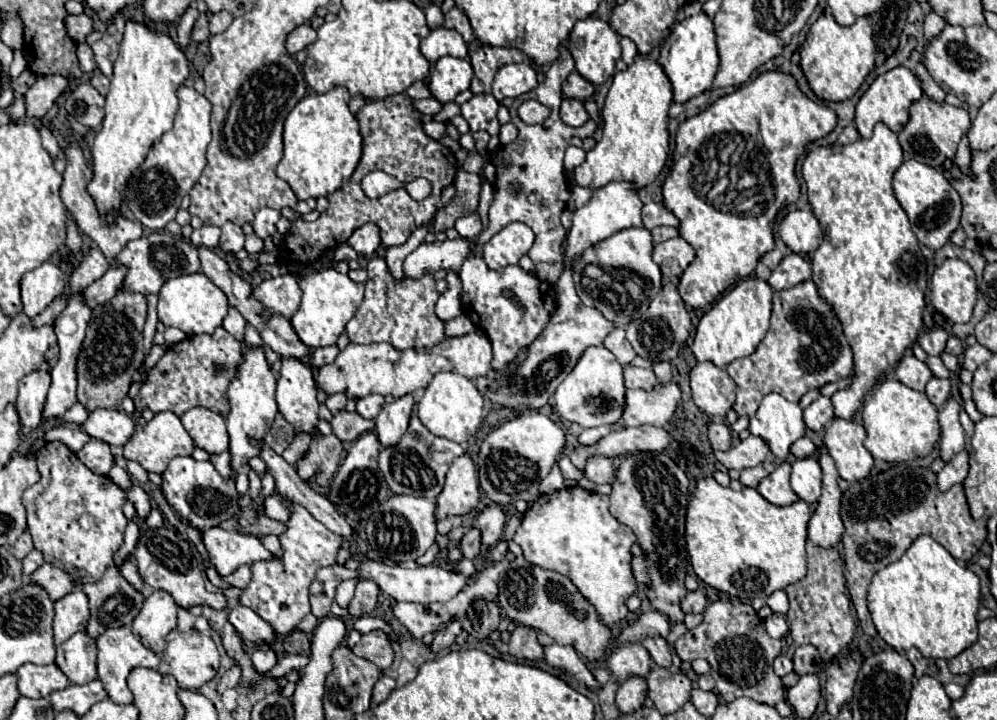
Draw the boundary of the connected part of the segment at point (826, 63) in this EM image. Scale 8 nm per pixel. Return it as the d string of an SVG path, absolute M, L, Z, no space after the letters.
M830 14L820 16L808 30L800 48L800 66L808 78L810 88L824 100L848 100L862 86L864 78L872 72L876 62L877 47L874 28L866 18L858 18L852 26L840 26Z

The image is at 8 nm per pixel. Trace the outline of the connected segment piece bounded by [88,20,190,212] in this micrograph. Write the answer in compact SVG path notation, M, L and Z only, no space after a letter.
M134 20L126 22L124 40L114 62L110 92L106 96L106 116L92 146L94 178L88 192L102 212L120 208L126 180L144 162L152 144L172 128L178 110L176 90L190 74L190 62L168 32L156 32Z

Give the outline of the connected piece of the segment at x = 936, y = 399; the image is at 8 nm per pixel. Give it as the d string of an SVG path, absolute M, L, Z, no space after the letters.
M932 378L928 384L926 384L926 396L930 398L930 402L934 404L934 406L942 406L946 400L948 400L948 396L950 396L950 380L946 380L946 378Z

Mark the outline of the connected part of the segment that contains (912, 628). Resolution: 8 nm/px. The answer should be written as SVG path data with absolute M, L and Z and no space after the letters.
M918 536L916 542L906 550L906 554L894 562L894 564L888 564L882 572L876 572L874 578L872 578L872 584L870 584L870 590L868 590L868 610L872 614L872 620L874 620L874 626L878 630L878 636L890 644L896 652L904 654L908 648L918 648L922 652L922 656L926 658L944 658L944 660L950 660L954 656L958 656L960 652L964 652L966 648L970 648L974 644L974 640L978 640L978 628L976 628L976 612L978 612L980 606L980 580L972 570L960 566L952 556L950 552L940 546L932 536Z

